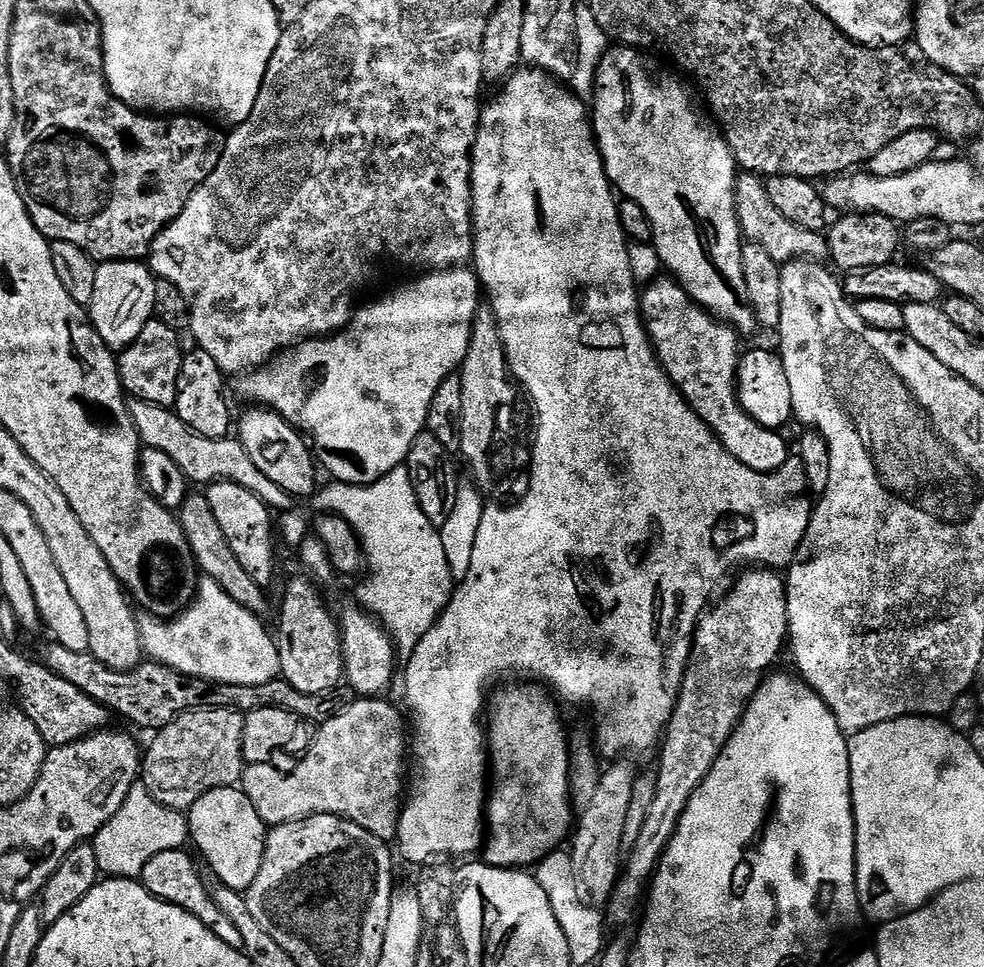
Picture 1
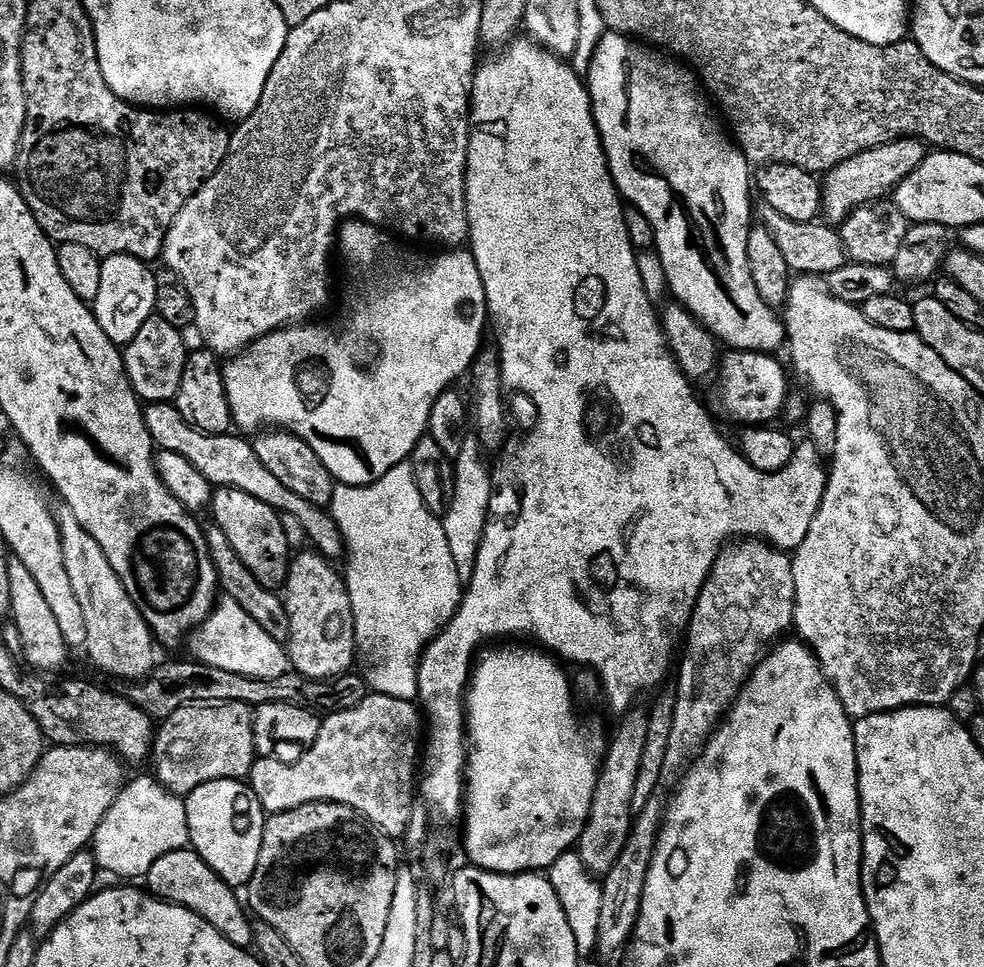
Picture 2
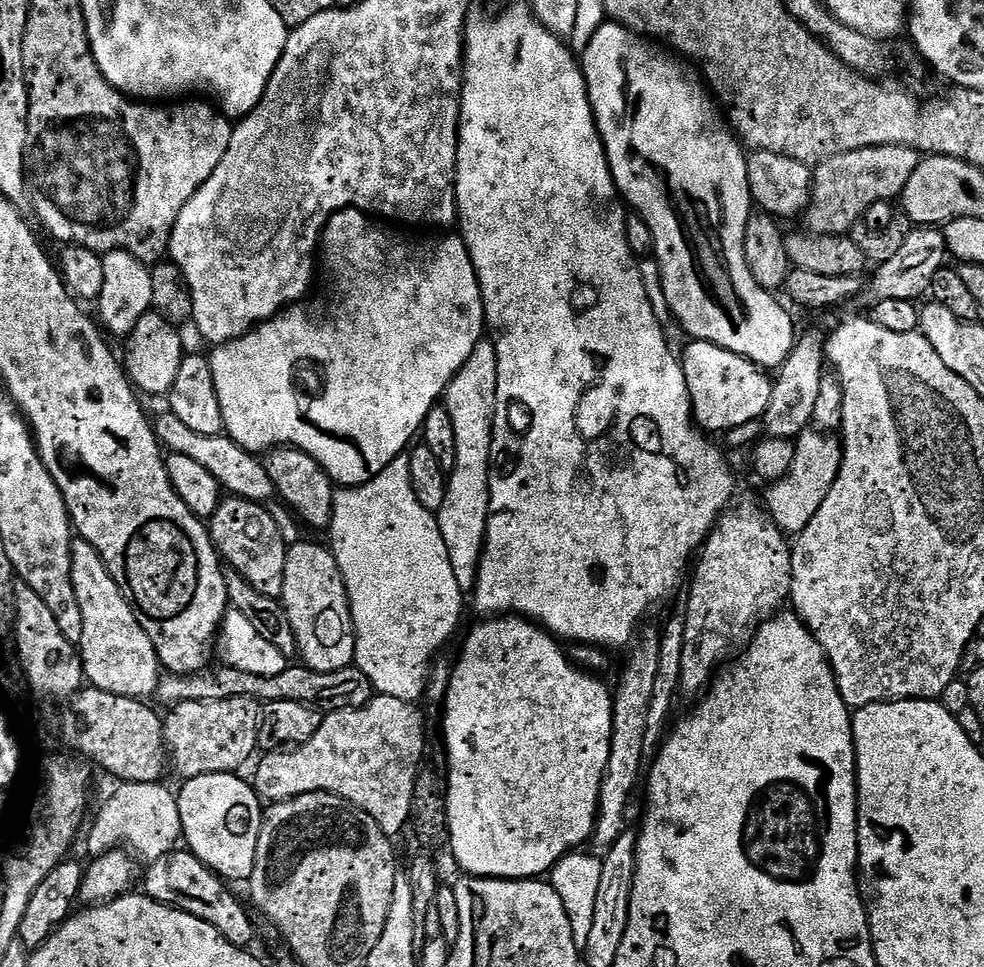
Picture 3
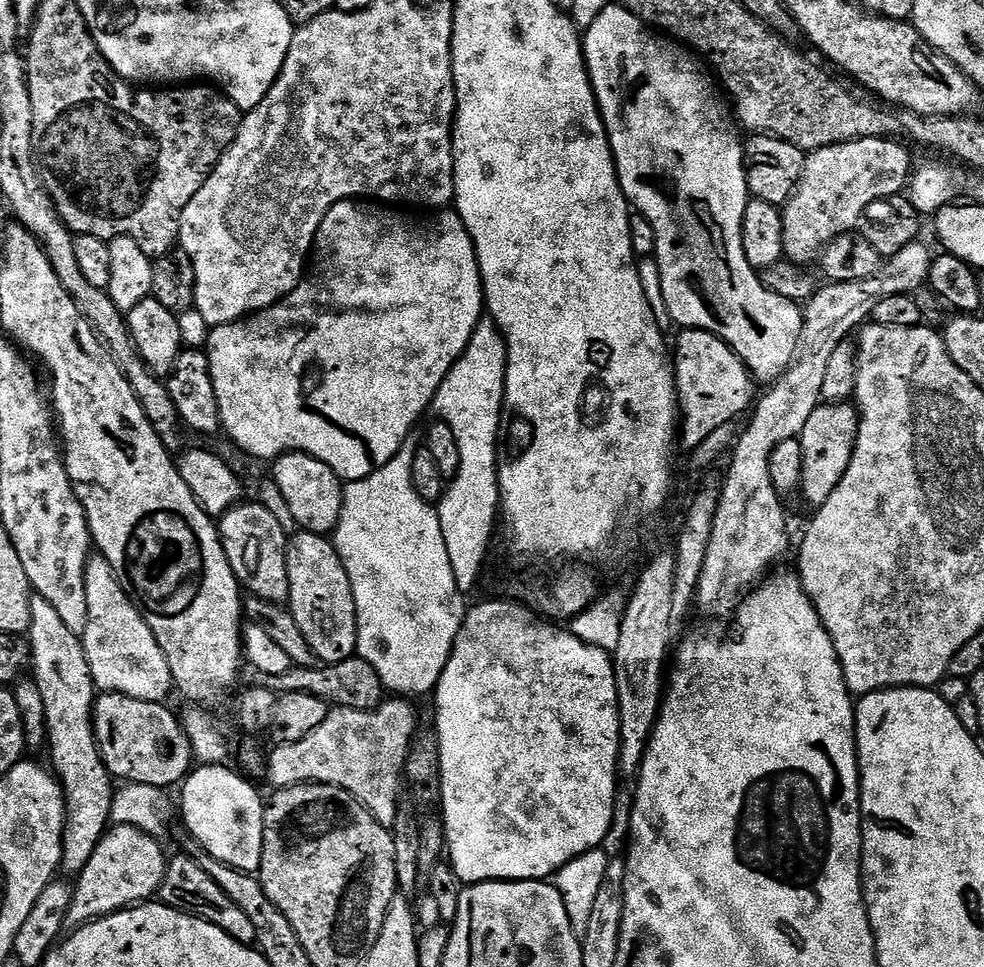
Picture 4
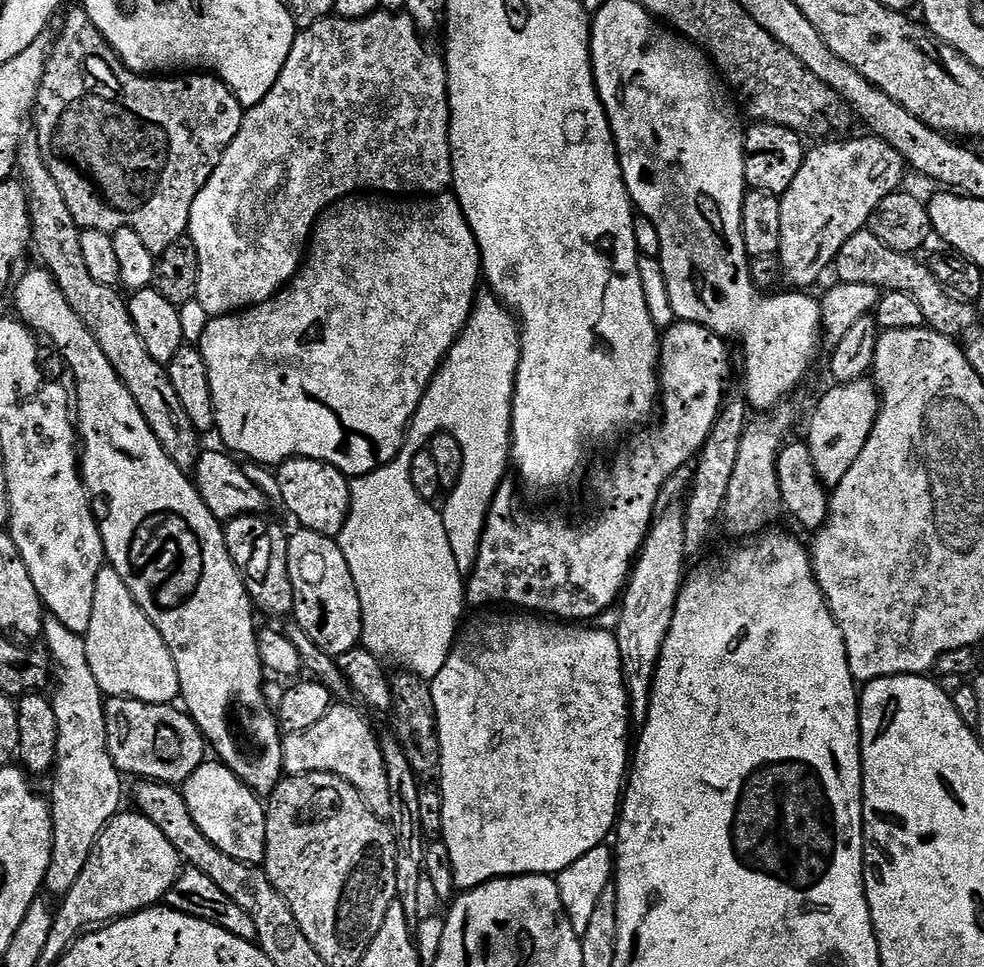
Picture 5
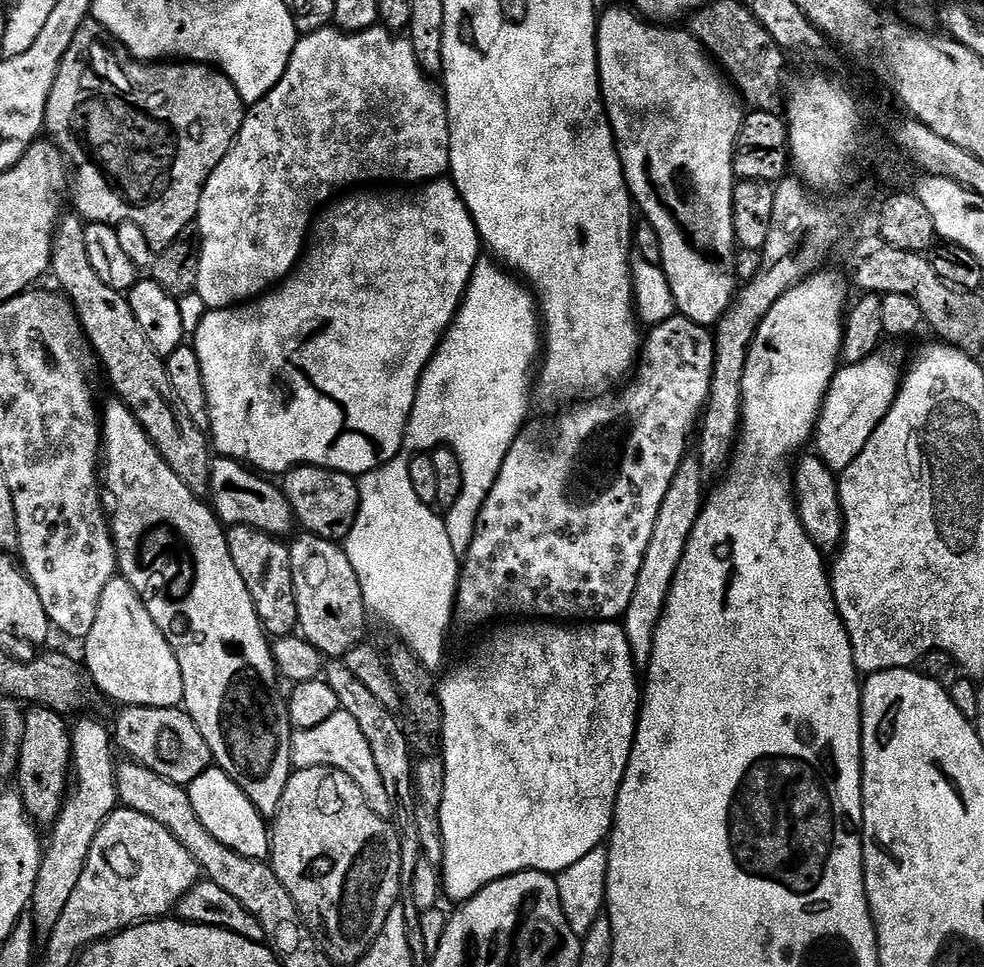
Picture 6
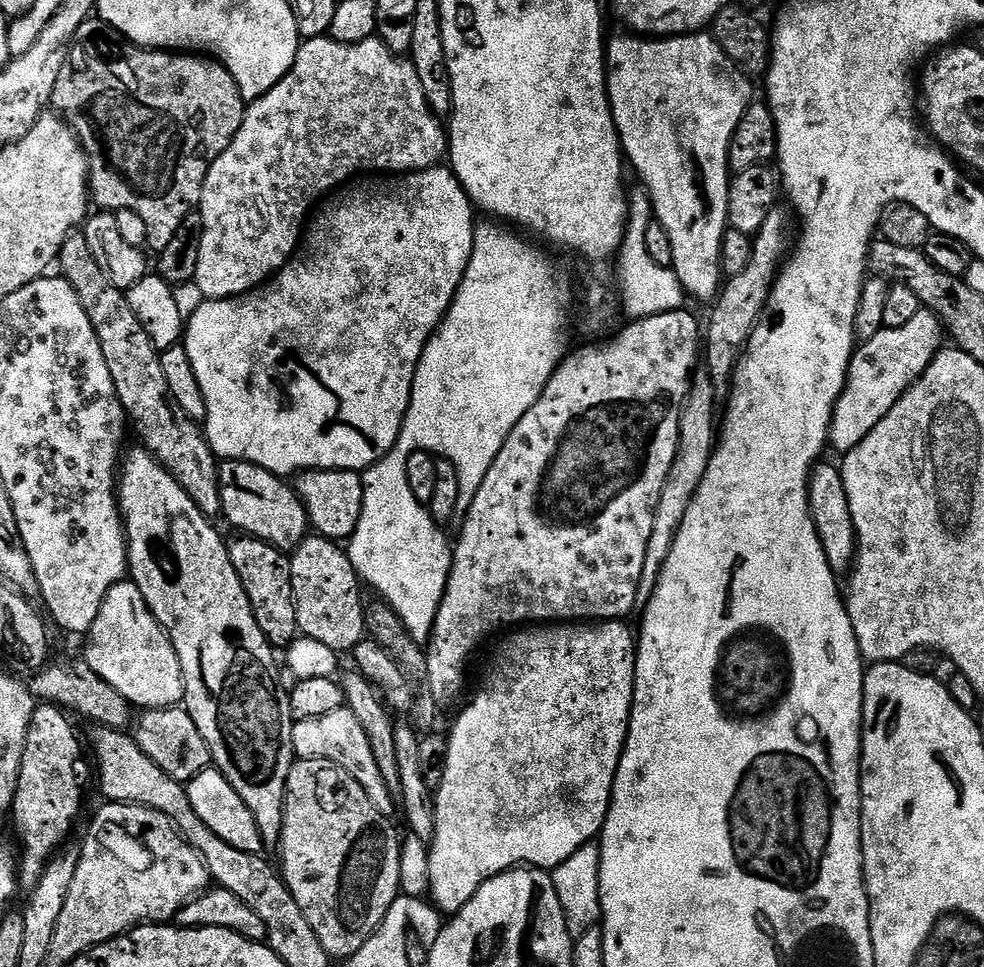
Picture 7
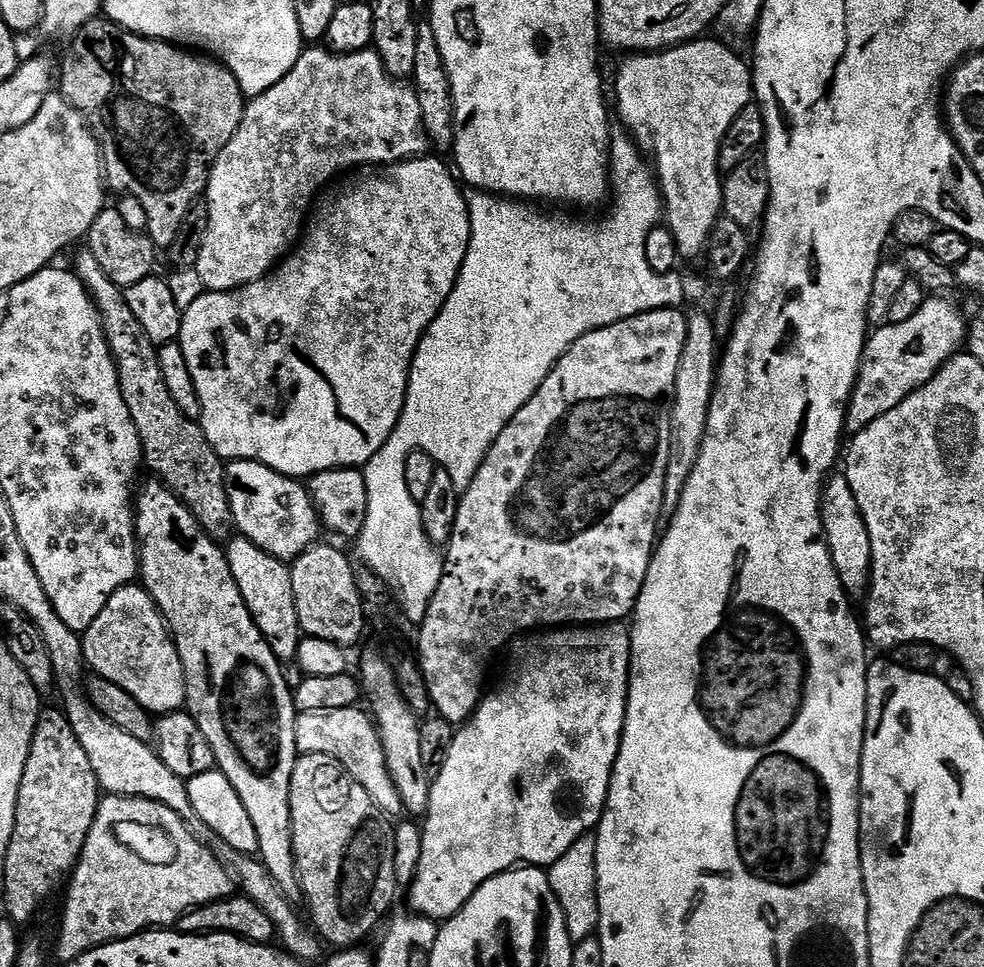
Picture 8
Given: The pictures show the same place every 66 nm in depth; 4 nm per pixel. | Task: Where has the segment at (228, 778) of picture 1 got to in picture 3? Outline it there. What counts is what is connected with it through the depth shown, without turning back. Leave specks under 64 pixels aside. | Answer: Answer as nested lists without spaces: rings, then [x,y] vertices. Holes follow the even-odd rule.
[[[226,698],[225,700],[203,700],[202,702],[182,702],[181,704],[171,705],[169,716],[166,716],[165,735],[170,749],[170,760],[174,765],[174,772],[180,775],[184,780],[193,780],[202,774],[218,774],[219,772],[231,772],[233,774],[241,771],[240,767],[251,758],[252,755],[257,755],[256,747],[262,744],[262,704],[261,701],[254,698]]]

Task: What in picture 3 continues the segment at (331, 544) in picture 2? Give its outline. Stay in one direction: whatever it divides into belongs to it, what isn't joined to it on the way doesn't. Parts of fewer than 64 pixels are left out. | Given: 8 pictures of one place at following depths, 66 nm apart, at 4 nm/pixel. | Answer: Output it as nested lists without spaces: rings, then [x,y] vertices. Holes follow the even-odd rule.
[[[171,410],[165,411],[165,416],[155,417],[154,427],[157,440],[169,453],[186,454],[188,458],[202,462],[202,466],[206,466],[231,495],[241,496],[244,500],[261,502],[268,502],[271,496],[277,495],[268,473],[267,463],[259,455],[248,452],[240,444],[235,444],[231,436],[198,434],[190,430],[190,426],[186,426],[186,422],[182,422],[182,418],[178,418]]]

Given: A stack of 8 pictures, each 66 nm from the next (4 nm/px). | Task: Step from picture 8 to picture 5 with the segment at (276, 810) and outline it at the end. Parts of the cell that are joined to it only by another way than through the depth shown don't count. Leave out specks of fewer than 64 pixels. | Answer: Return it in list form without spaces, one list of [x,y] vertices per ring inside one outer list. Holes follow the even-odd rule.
[[[43,266],[35,267],[32,269],[29,267],[15,281],[15,315],[23,320],[33,332],[37,334],[43,334],[45,332],[48,335],[49,342],[60,351],[61,358],[68,363],[68,368],[72,371],[72,380],[76,383],[76,392],[74,388],[74,416],[78,421],[78,440],[82,445],[80,474],[84,477],[85,488],[88,489],[93,497],[101,496],[102,499],[108,500],[108,513],[102,516],[100,520],[100,533],[102,534],[104,555],[107,563],[122,578],[122,582],[126,582],[126,590],[130,590],[134,602],[138,602],[138,606],[146,614],[146,618],[150,618],[150,622],[158,630],[158,634],[162,634],[162,642],[166,642],[166,646],[174,658],[174,666],[178,670],[178,682],[180,683],[179,699],[181,701],[184,700],[185,705],[183,704],[183,707],[186,709],[188,715],[191,716],[193,722],[200,728],[200,733],[202,733],[205,741],[210,745],[211,751],[213,748],[220,755],[217,756],[219,763],[225,764],[251,792],[256,793],[261,798],[267,798],[280,785],[281,779],[285,775],[285,733],[280,731],[280,721],[277,713],[273,709],[272,712],[268,709],[268,700],[264,697],[264,676],[266,677],[266,669],[264,663],[260,661],[260,637],[258,635],[258,627],[256,628],[256,620],[252,617],[254,605],[252,599],[248,597],[248,591],[244,585],[244,577],[240,575],[240,570],[237,568],[234,558],[230,558],[230,550],[226,546],[226,538],[224,537],[224,529],[221,521],[216,520],[214,514],[210,514],[206,502],[201,498],[200,491],[196,489],[195,483],[190,479],[189,473],[185,469],[179,468],[166,454],[166,450],[162,450],[158,438],[154,438],[154,430],[150,430],[146,418],[142,418],[142,410],[138,410],[138,402],[134,402],[134,394],[130,394],[130,390],[126,390],[122,378],[118,378],[114,366],[110,366],[110,358],[106,358],[106,354],[102,354],[102,346],[98,346],[94,334],[90,334],[90,330],[86,330],[82,318],[78,318],[78,314],[70,306],[70,302],[66,302],[62,290],[58,290],[56,279]]]

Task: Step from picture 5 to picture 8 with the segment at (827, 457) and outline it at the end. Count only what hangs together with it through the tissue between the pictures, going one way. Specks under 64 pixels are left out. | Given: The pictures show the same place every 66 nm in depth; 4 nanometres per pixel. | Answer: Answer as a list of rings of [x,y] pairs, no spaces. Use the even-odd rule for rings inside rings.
[[[944,298],[925,299],[918,314],[906,318],[906,322],[887,323],[867,337],[864,352],[860,355],[860,373],[848,400],[846,428],[849,433],[862,431],[882,414],[894,410],[894,406],[903,402],[916,388],[930,382],[937,370],[965,347],[966,316],[964,320],[958,305],[940,299]]]

